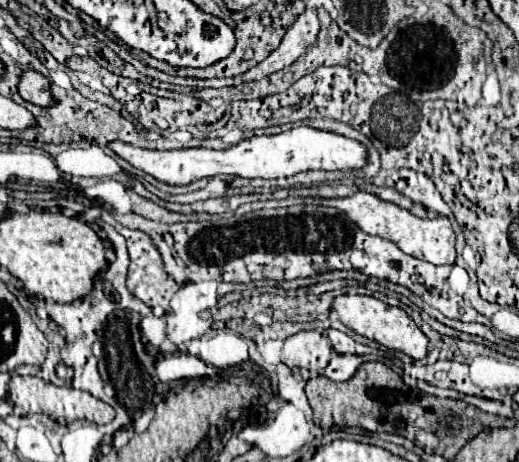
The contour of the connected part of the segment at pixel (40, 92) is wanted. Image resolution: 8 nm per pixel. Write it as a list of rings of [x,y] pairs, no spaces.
[[[25,71],[21,81],[19,81],[19,95],[39,107],[51,107],[55,103],[51,95],[51,85],[49,79],[43,77],[37,71]]]

